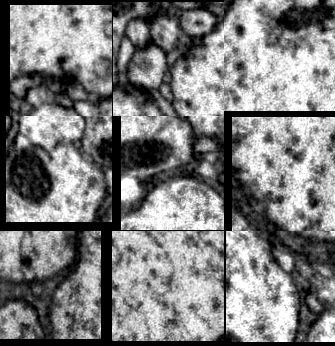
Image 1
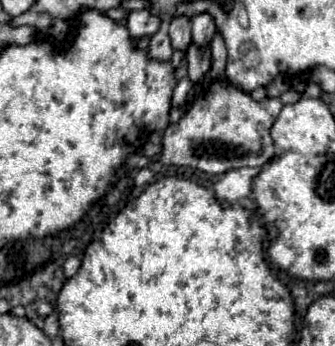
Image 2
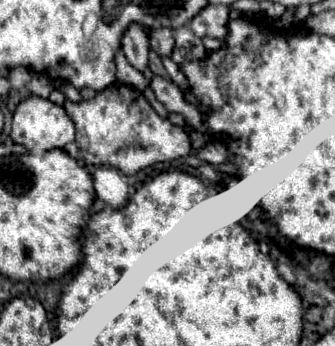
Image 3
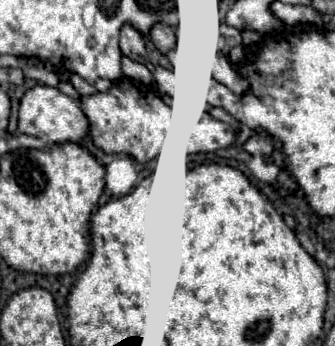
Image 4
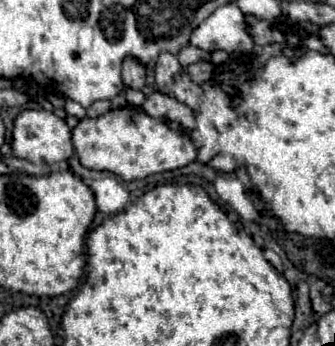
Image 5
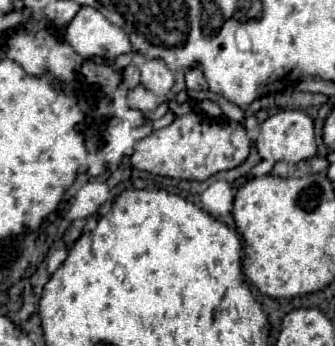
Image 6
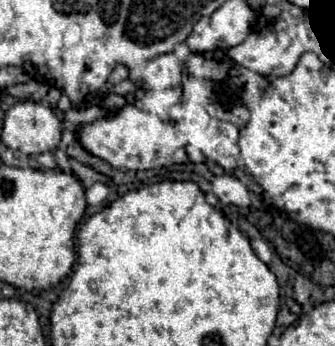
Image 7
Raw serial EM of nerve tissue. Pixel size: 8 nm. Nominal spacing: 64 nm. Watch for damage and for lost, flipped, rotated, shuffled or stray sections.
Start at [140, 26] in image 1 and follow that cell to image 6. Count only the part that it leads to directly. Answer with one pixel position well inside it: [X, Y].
[194, 80]

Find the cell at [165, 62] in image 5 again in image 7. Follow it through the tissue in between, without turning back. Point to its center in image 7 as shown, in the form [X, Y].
[164, 71]

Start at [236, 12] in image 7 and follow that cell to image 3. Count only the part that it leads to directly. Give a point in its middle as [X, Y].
[211, 23]

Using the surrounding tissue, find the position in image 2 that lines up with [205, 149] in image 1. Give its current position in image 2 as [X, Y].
[154, 150]

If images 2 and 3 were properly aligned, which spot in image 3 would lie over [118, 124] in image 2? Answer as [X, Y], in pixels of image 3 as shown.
[229, 116]

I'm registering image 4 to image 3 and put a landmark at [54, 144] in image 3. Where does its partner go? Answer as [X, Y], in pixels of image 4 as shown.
[65, 133]

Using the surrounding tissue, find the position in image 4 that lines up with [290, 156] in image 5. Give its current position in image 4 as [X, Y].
[334, 141]

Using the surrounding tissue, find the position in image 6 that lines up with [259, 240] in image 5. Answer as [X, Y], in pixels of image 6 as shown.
[70, 242]

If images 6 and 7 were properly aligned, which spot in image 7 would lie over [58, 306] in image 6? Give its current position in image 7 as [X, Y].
[259, 297]

